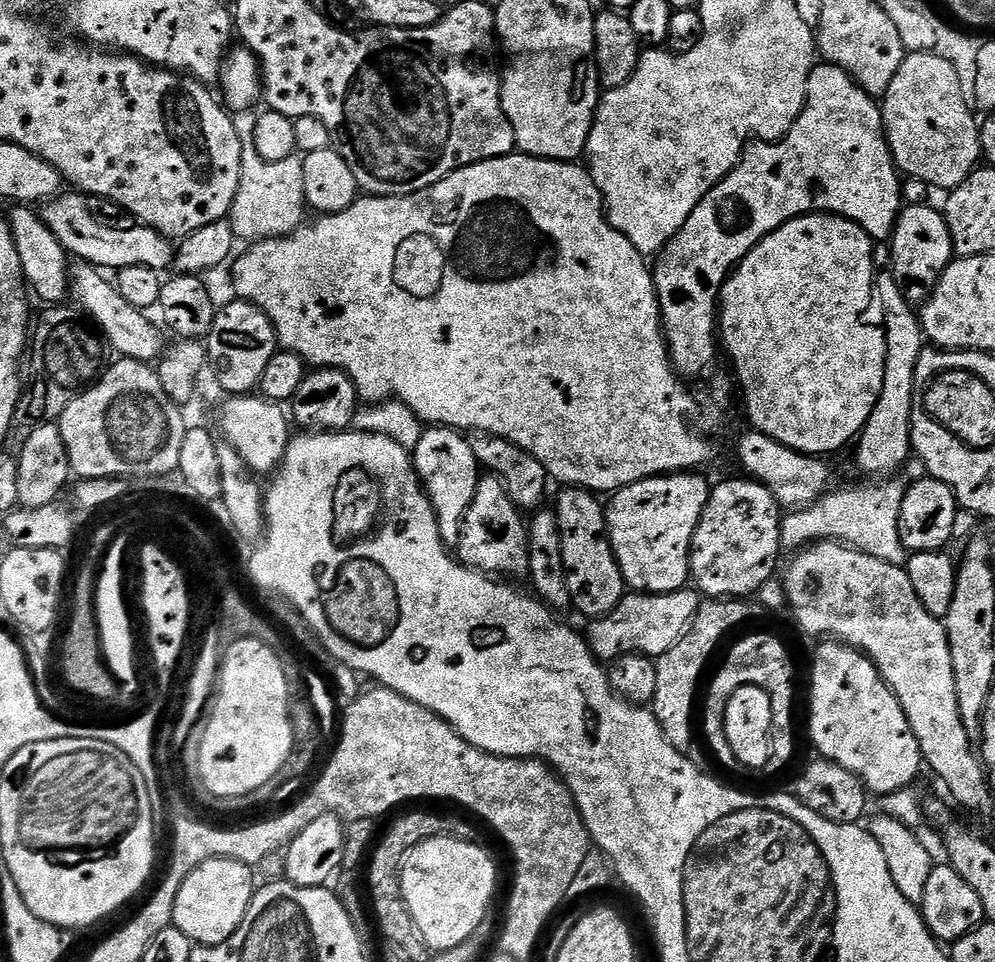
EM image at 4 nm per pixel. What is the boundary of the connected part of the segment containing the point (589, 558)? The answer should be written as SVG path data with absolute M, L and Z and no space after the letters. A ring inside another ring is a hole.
M565 487L554 503L558 530L562 534L562 562L566 566L566 586L570 590L572 608L587 618L610 614L626 594L624 575L608 541L608 518L599 495L587 488Z

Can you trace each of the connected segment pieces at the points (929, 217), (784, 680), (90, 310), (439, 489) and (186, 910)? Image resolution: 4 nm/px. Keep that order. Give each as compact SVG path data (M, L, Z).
M927 203L907 205L896 219L896 228L890 237L892 253L890 271L909 302L927 300L954 259L950 230L944 220L943 211L936 209L935 212L928 207Z
M756 632L753 636L744 636L728 652L724 665L716 672L716 677L708 684L712 696L727 698L742 686L758 686L770 694L772 703L772 760L778 767L784 768L792 756L792 699L796 688L792 685L792 660L788 657L788 648L776 636L767 636Z
M76 262L73 265L73 268L71 265L67 269L70 296L73 296L77 300L73 301L91 319L96 321L107 347L111 351L113 348L117 352L115 355L125 360L159 361L166 348L166 343L164 344L165 333L163 331L160 333L144 317L147 315L141 309L130 306L130 302L126 302L126 298L122 298L122 294L118 294L115 283L109 277L108 280L104 277L107 275L101 269L94 268L91 264L83 262Z
M428 426L418 446L411 449L410 455L412 465L416 467L416 473L424 485L424 493L434 506L440 537L444 539L445 545L459 545L462 522L466 518L466 510L470 510L470 502L474 502L474 490L478 490L482 475L478 458L474 458L474 450L470 450L468 436L455 428Z
M226 858L207 860L199 864L188 875L186 882L182 882L182 886L176 895L174 914L172 915L174 927L182 930L182 934L186 934L186 938L190 938L193 945L196 946L207 946L209 944L226 942L226 938L230 938L230 934L234 934L234 930L238 930L238 926L242 926L242 918L246 918L246 910L250 906L254 895L252 872L253 869L249 865L238 862L237 860L227 860Z

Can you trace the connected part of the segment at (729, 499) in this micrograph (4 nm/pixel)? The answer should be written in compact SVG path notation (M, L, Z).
M751 478L724 480L708 493L702 518L692 539L690 580L708 598L748 598L759 593L760 588L773 579L776 559L782 555L780 547L781 505L776 503L772 491Z

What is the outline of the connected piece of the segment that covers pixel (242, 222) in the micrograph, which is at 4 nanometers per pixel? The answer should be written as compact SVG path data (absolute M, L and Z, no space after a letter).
M252 110L237 112L232 116L234 130L238 130L238 142L242 145L242 170L238 194L234 194L232 209L226 219L240 242L275 240L278 236L288 236L306 220L303 159L294 154L290 158L282 158L282 162L266 162L266 158L254 150L256 118L257 113Z

